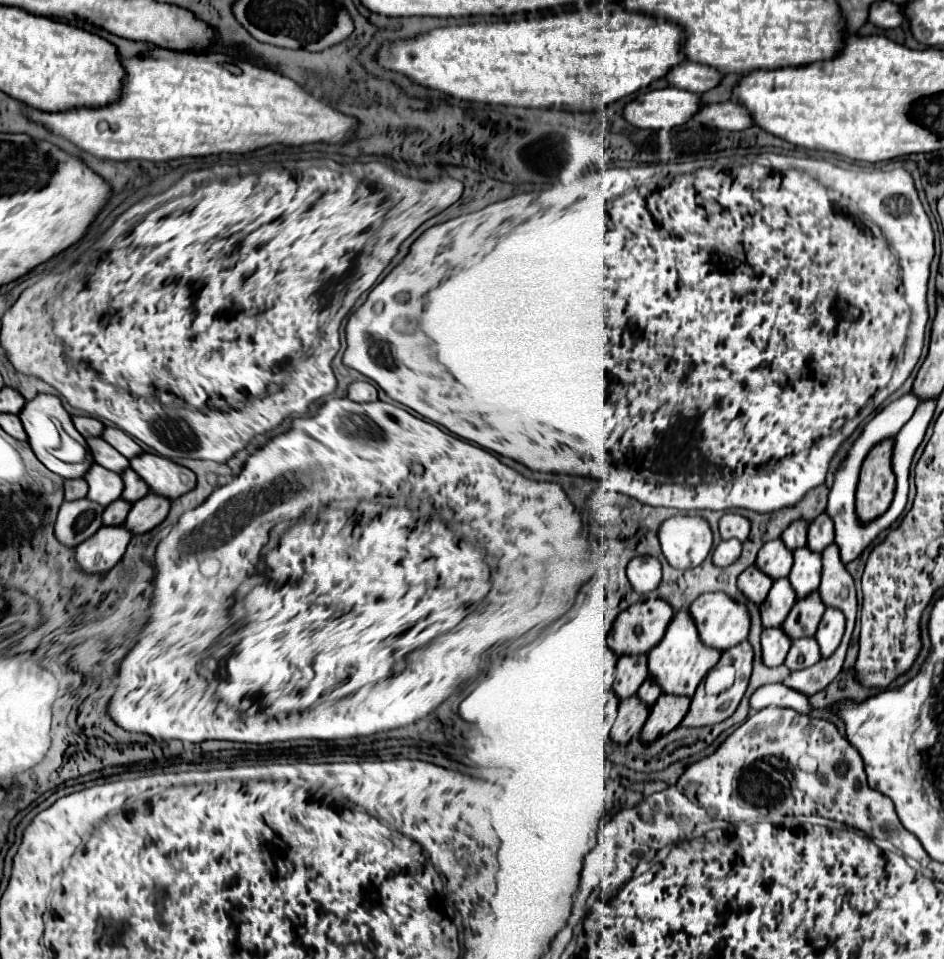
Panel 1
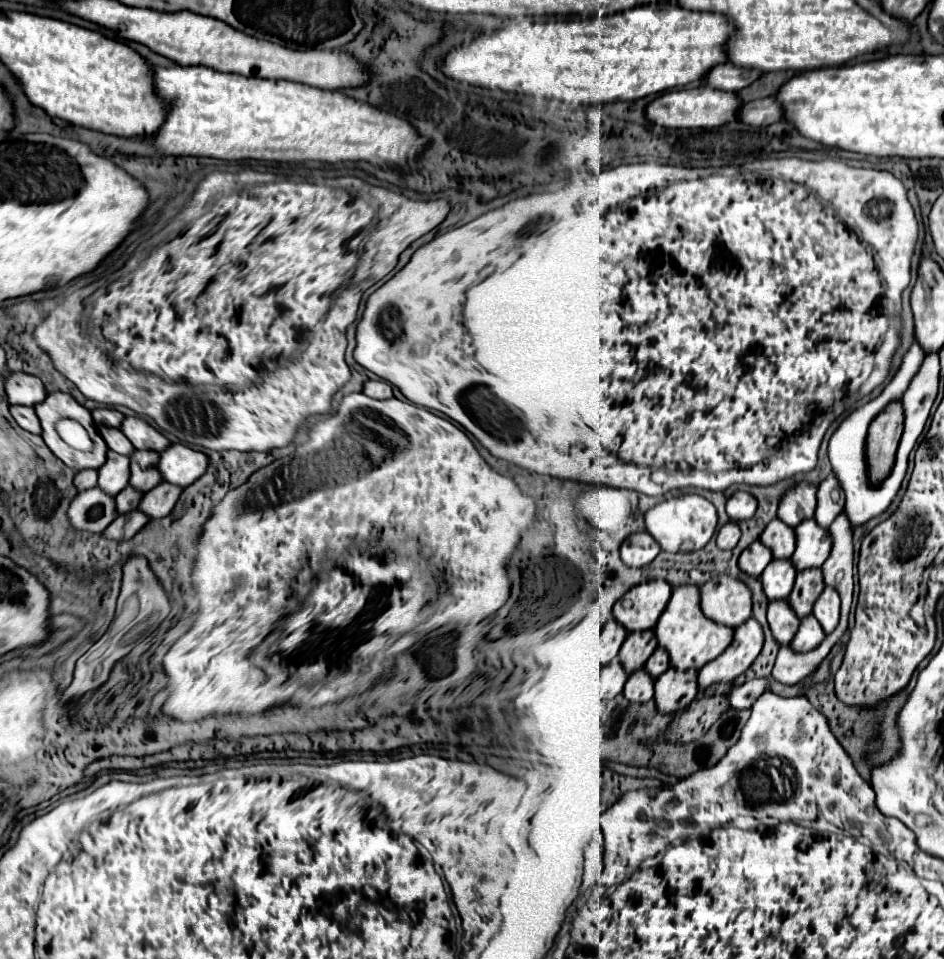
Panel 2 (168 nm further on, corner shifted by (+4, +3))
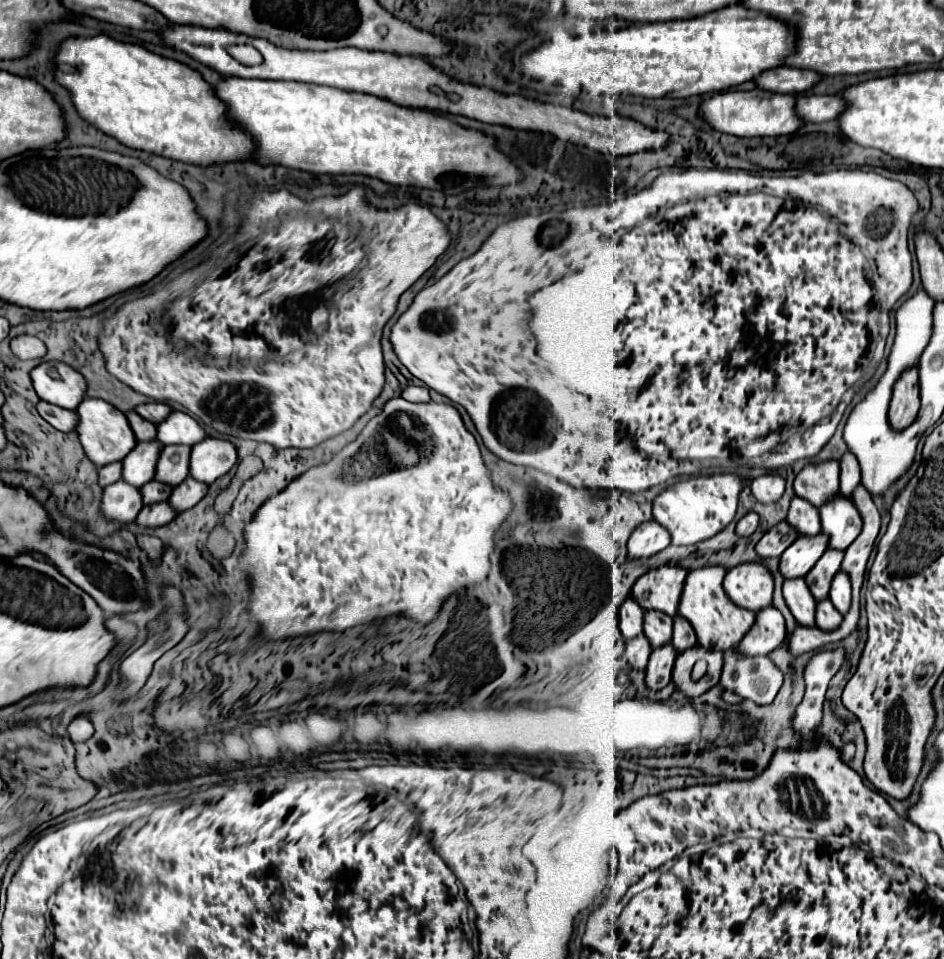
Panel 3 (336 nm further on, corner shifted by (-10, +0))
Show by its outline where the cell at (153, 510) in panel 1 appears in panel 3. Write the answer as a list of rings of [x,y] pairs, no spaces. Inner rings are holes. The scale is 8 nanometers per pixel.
[[[187,477],[183,483],[179,483],[179,485],[173,489],[173,493],[171,493],[171,497],[169,497],[169,503],[171,503],[171,507],[175,507],[177,513],[181,513],[181,511],[185,511],[185,509],[195,507],[195,505],[205,497],[207,489],[209,489],[209,487],[207,487],[205,483],[195,481],[193,477]]]

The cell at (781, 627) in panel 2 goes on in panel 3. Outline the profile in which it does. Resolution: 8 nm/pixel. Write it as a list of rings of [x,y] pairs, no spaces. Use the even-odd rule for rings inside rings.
[[[787,579],[783,583],[783,597],[795,615],[795,619],[803,625],[811,625],[815,621],[815,597],[811,595],[805,579]]]

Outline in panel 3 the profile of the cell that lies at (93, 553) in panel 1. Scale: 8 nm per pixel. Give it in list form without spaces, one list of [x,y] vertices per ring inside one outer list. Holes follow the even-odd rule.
[[[161,501],[157,505],[145,505],[139,511],[137,523],[143,527],[161,527],[161,525],[171,523],[175,519],[175,515],[177,515],[175,509],[167,501]]]

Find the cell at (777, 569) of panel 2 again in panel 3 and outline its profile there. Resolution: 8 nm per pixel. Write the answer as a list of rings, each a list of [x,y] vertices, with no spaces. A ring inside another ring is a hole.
[[[817,533],[811,537],[797,537],[789,549],[781,555],[781,573],[785,579],[805,577],[805,573],[817,563],[821,553],[827,549],[827,533]]]

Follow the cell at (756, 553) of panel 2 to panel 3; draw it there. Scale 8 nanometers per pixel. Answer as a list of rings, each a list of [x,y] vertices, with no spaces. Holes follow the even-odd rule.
[[[779,521],[777,525],[773,525],[763,537],[761,541],[755,545],[755,551],[759,553],[759,557],[767,559],[767,557],[781,557],[781,553],[799,537],[799,533],[795,531],[795,527],[791,527],[787,521]]]

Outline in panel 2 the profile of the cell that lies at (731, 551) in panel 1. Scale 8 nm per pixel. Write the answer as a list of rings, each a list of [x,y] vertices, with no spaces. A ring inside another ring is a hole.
[[[727,522],[719,532],[717,532],[717,546],[721,546],[721,550],[731,550],[737,546],[741,538],[739,526],[735,522]]]

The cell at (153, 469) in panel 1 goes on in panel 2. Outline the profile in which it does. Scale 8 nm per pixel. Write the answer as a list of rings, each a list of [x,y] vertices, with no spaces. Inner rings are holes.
[[[173,444],[167,450],[159,452],[157,470],[165,482],[187,488],[207,470],[207,456],[187,446]]]

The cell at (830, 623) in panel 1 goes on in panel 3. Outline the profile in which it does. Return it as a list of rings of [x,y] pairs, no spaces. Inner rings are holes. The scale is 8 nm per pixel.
[[[839,571],[833,581],[831,581],[831,591],[829,591],[829,599],[833,601],[833,605],[845,615],[849,605],[851,605],[851,583],[845,571]]]

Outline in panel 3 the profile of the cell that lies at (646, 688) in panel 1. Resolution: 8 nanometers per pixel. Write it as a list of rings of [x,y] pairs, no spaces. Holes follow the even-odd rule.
[[[675,615],[673,621],[675,621],[675,623],[673,623],[673,639],[671,639],[671,641],[673,641],[675,649],[681,653],[683,649],[689,649],[691,645],[697,643],[697,635],[695,635],[691,623],[689,623],[685,617]]]

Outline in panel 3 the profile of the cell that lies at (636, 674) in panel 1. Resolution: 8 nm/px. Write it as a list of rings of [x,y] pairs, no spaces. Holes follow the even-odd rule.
[[[645,611],[645,623],[643,623],[643,633],[647,633],[647,639],[651,645],[663,645],[663,641],[671,641],[671,629],[673,629],[673,619],[667,617],[661,611]]]

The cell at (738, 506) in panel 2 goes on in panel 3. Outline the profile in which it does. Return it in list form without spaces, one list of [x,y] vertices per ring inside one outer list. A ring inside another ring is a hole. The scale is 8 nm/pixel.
[[[767,473],[751,481],[751,491],[761,503],[775,503],[785,491],[785,479],[777,473]]]

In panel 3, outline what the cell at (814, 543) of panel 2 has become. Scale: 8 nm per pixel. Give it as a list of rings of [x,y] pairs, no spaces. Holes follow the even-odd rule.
[[[835,493],[831,501],[819,509],[823,533],[829,535],[829,547],[845,551],[861,533],[861,515],[851,497]]]

